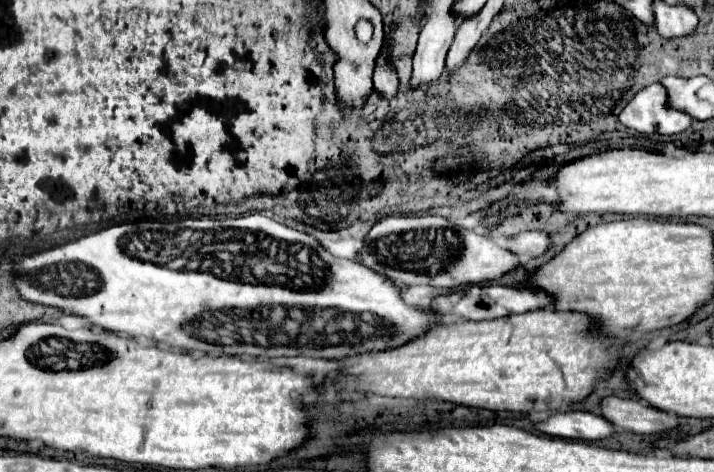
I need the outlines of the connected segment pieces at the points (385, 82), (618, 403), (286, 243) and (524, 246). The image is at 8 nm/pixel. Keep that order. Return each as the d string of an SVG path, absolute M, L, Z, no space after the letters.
M384 43L378 59L376 59L376 69L374 69L374 87L376 91L380 91L386 97L396 95L398 91L398 77L392 71L390 63L388 63L388 45Z
M637 396L604 397L600 401L600 415L608 419L614 427L640 435L662 433L678 425L678 417L650 407Z
M260 213L236 217L236 219L182 219L182 221L134 221L134 223L120 223L112 225L108 229L100 229L96 233L84 235L74 241L66 241L58 247L50 247L44 251L28 253L28 255L16 255L14 259L14 277L12 285L18 291L18 295L24 301L30 303L40 303L46 307L56 307L64 313L74 313L78 317L84 317L90 321L90 325L102 327L104 331L112 331L116 335L126 335L126 337L146 337L156 343L166 343L168 347L174 349L184 349L184 351L200 351L208 355L250 355L250 357L292 357L292 355L302 355L302 357L324 357L324 359L340 359L364 351L382 351L382 349L392 349L408 343L410 339L418 337L422 331L426 331L432 323L438 323L436 315L424 307L412 307L406 305L400 299L400 289L382 275L376 275L374 271L368 271L362 263L348 261L348 259L338 259L330 255L316 239L310 235L296 231L292 227L286 227L270 217L264 217Z
M528 231L528 233L518 233L518 235L512 235L506 243L506 249L514 255L518 255L522 261L526 259L534 259L534 257L540 257L546 247L548 247L548 237L546 233L540 233L540 231Z

